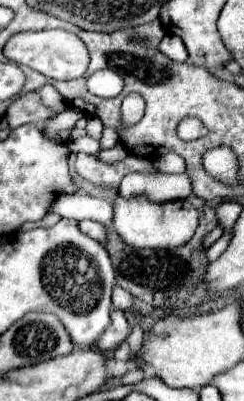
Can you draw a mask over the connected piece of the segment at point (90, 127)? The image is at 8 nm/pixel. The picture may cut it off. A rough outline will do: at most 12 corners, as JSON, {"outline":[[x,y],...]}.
{"outline":[[94,115],[87,119],[87,134],[100,140],[104,128]]}

